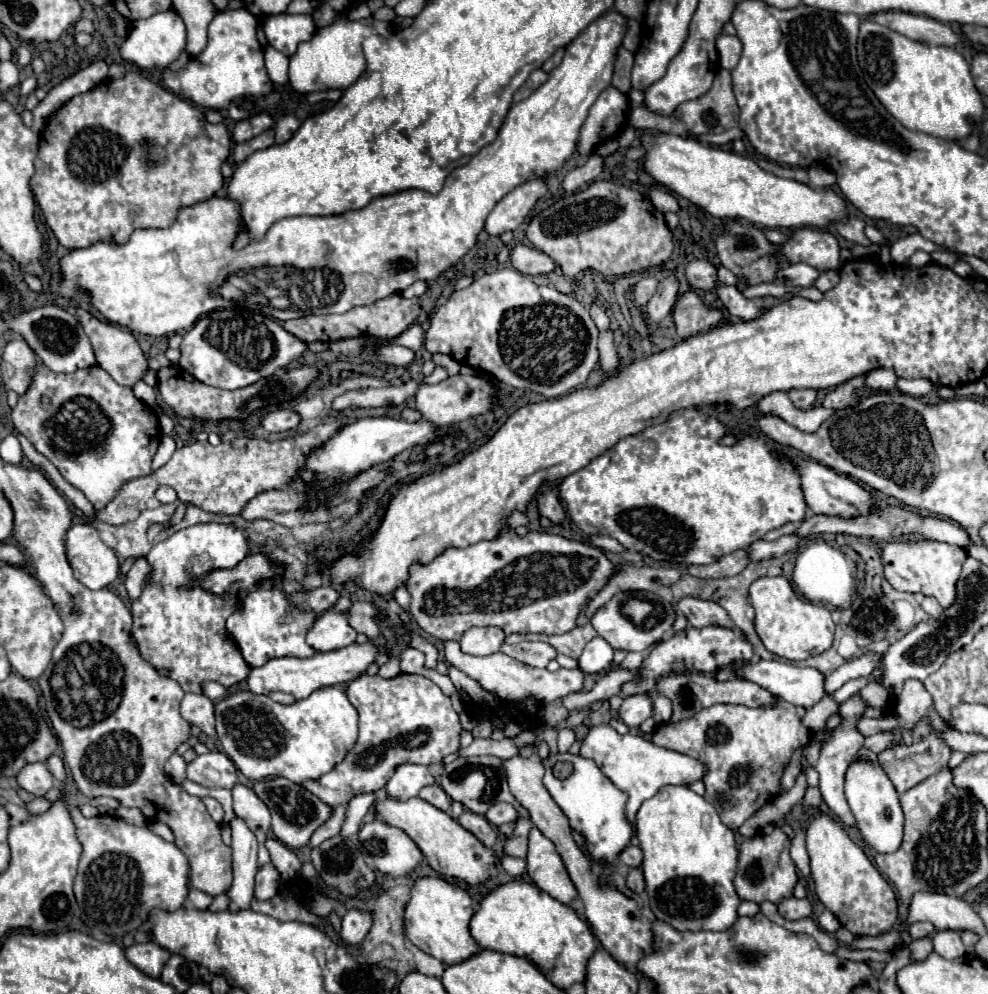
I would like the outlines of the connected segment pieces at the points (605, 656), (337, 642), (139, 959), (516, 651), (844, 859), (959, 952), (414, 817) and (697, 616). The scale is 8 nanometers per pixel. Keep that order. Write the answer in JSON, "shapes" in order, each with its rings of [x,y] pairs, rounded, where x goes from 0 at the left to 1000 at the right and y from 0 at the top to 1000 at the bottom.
{"shapes":[[[[603,640],[593,648],[589,660],[585,662],[585,670],[597,680],[613,676],[615,672],[619,672],[619,650],[611,642]]],[[[346,600],[338,612],[324,618],[310,644],[322,656],[334,656],[356,648],[362,636],[352,626],[352,616],[356,612],[356,604]]],[[[148,948],[148,950],[134,950],[128,954],[128,964],[148,982],[152,984],[162,984],[162,978],[172,964],[172,958],[162,954],[158,948]]],[[[526,646],[526,648],[508,648],[506,652],[520,664],[526,664],[540,672],[553,672],[557,664],[563,662],[563,654],[553,646]]],[[[826,815],[816,833],[816,853],[826,899],[856,936],[860,936],[864,942],[889,942],[903,936],[909,926],[907,901],[874,855],[860,845],[850,827]]],[[[953,936],[943,942],[945,958],[953,964],[972,964],[980,960],[980,954],[972,946],[972,938],[968,936]]],[[[391,801],[379,807],[379,815],[381,821],[389,825],[393,831],[401,831],[409,835],[429,857],[437,875],[441,875],[449,883],[453,879],[453,883],[464,883],[464,885],[472,885],[474,889],[484,889],[494,883],[494,875],[502,869],[502,861],[496,853],[490,853],[486,845],[482,845],[482,841],[466,833],[466,829],[455,819],[443,815],[431,805],[425,805],[423,801],[413,805]]],[[[692,600],[692,602],[686,604],[684,610],[696,622],[696,626],[704,632],[711,632],[711,630],[717,630],[717,628],[729,628],[733,632],[743,632],[743,626],[735,618],[735,614],[721,604]]]]}

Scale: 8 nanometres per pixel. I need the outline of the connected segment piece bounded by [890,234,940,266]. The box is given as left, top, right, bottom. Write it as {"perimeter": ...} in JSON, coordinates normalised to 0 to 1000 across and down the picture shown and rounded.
{"perimeter":[[[921,235],[921,237],[915,237],[915,239],[907,241],[901,249],[901,256],[903,256],[903,264],[907,268],[917,268],[925,254],[929,254],[929,252],[945,254],[947,249],[951,249],[951,247],[943,245],[941,241],[935,241],[931,235]]]}

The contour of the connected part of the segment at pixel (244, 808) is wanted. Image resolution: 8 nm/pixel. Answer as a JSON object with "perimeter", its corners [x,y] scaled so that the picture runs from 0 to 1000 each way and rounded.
{"perimeter":[[[239,789],[239,793],[235,793],[235,801],[237,801],[239,821],[249,825],[251,833],[259,839],[259,843],[263,847],[261,869],[273,867],[273,859],[267,851],[271,837],[273,837],[273,815],[271,815],[271,811],[259,801],[259,797],[255,793],[249,793],[245,789]]]}

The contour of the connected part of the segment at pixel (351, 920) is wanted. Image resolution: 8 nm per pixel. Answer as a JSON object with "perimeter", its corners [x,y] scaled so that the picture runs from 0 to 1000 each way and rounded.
{"perimeter":[[[354,915],[348,924],[346,924],[346,936],[344,936],[344,944],[350,950],[364,950],[368,946],[368,942],[372,940],[372,934],[377,932],[377,926],[372,926],[372,920],[364,918],[364,915]]]}

